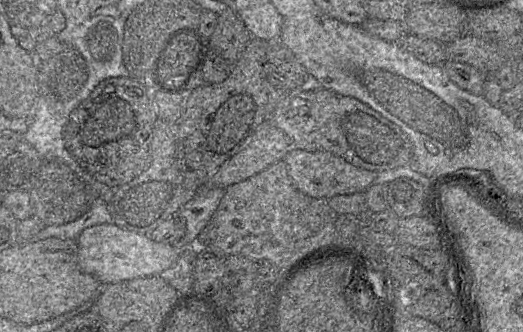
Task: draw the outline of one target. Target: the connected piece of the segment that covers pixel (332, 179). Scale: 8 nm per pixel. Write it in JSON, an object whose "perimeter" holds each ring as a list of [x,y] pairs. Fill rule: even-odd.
{"perimeter":[[[291,148],[284,157],[288,174],[296,187],[304,194],[319,199],[330,199],[336,195],[364,192],[373,184],[378,172],[357,167],[327,151],[307,151]]]}

